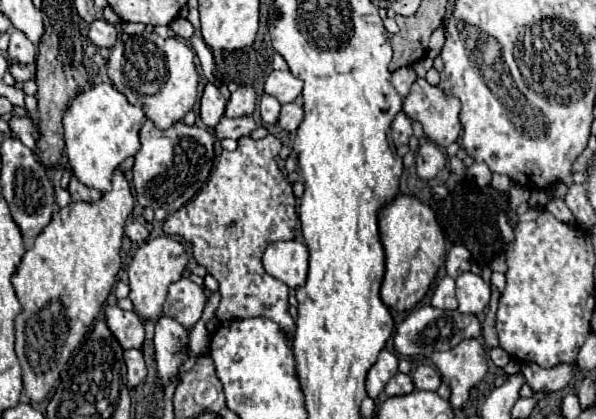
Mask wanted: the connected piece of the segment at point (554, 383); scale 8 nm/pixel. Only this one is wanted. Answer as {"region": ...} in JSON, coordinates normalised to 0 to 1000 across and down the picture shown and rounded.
{"region":[[[879,866],[876,890],[883,900],[883,914],[893,924],[893,933],[899,938],[903,928],[916,928],[919,938],[926,933],[940,933],[946,928],[963,895],[973,885],[973,876],[953,871],[953,866],[936,866],[930,876],[906,876],[903,866]]]}

